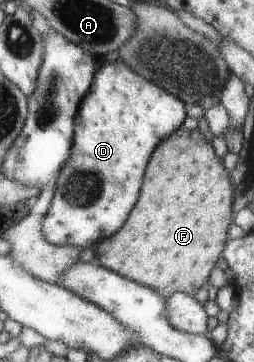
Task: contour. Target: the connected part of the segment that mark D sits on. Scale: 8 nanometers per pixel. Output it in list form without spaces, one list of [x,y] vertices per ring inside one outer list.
[[[120,60],[113,64],[100,61],[89,92],[81,101],[75,117],[69,160],[61,167],[54,182],[55,192],[43,218],[42,234],[45,240],[55,246],[84,249],[92,248],[100,240],[115,234],[125,224],[129,210],[133,210],[139,198],[145,166],[156,146],[169,138],[187,118],[186,105],[180,98],[175,98],[170,92],[139,76]]]

